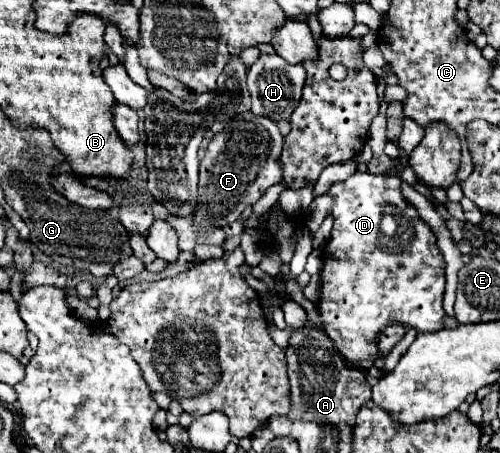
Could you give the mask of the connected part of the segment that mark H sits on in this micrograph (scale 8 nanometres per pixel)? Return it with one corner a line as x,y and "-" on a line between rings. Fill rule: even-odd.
277,54
259,56
257,62
247,72
247,84
249,84
249,92
251,92
251,100
253,100
251,112
255,112
259,116
267,116
269,120
275,120
275,122
289,118
301,100
305,76
307,76
307,72
305,72
303,64
301,66
299,64
287,64

